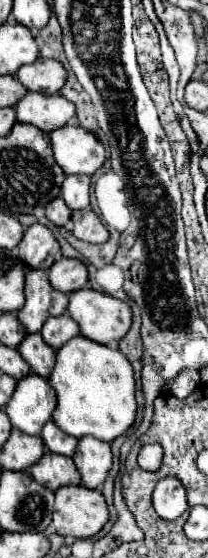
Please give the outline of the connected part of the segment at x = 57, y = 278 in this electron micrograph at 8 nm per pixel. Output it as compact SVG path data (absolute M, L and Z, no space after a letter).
M59 259L49 269L49 281L57 291L73 293L77 289L83 289L89 285L89 273L87 265L79 259Z

